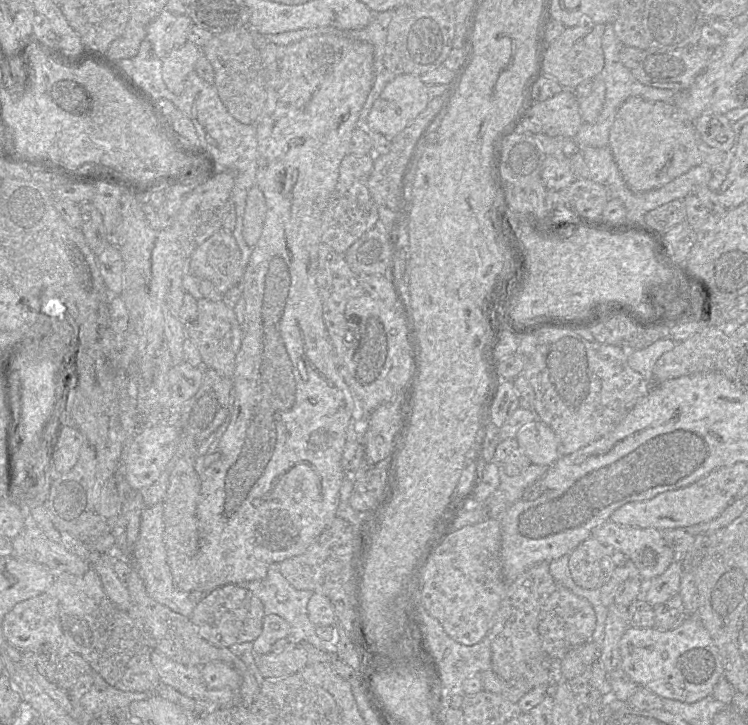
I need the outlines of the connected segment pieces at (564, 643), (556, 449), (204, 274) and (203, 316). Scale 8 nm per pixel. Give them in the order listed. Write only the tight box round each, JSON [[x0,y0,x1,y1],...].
[[537,584,596,661],[515,419,561,466],[189,228,243,295],[186,297,243,378]]

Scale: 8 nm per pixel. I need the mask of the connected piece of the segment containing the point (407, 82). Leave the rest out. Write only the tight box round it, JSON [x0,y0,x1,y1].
[366,74,430,139]

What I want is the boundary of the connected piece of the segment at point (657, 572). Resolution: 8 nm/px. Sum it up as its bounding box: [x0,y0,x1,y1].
[590,521,681,582]

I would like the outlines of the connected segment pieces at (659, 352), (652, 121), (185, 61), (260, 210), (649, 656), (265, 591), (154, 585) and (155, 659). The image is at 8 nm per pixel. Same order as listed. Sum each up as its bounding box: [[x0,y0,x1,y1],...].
[[628,339,677,384],[607,97,702,192],[162,41,200,95],[243,184,267,248],[619,616,722,703],[236,563,327,651],[131,502,197,617],[151,651,209,699]]

